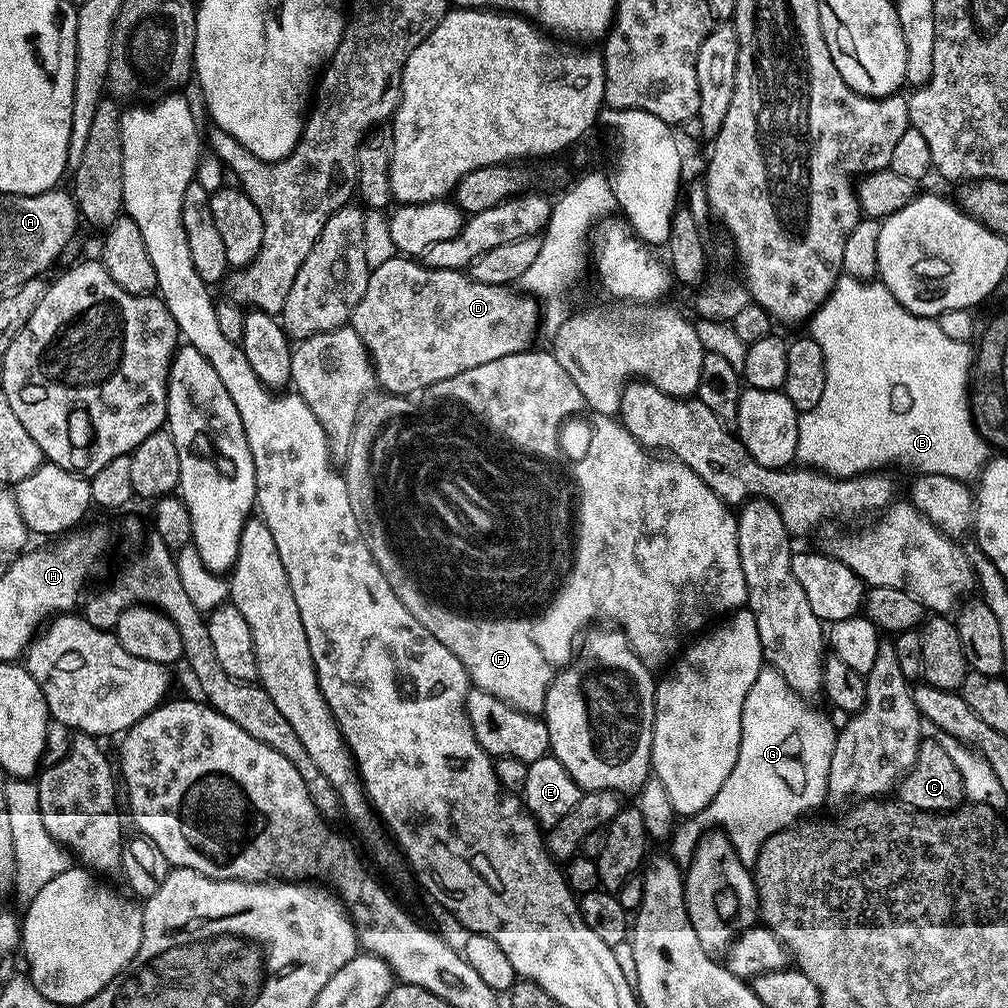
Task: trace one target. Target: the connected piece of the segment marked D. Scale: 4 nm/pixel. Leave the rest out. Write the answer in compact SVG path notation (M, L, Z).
M397 254L369 271L366 294L362 294L354 313L354 327L368 351L375 379L384 387L381 389L388 394L411 397L412 392L423 393L432 384L471 367L527 352L536 332L537 301L528 294L520 296L516 297L503 284L490 286L473 280L463 271L427 268L419 259Z

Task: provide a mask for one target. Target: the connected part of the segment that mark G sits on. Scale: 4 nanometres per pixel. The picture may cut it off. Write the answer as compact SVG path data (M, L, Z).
M767 666L761 667L758 678L754 678L754 686L750 686L750 694L746 694L746 702L742 706L742 738L738 762L734 762L730 778L722 782L722 790L714 794L711 802L697 816L681 819L670 837L670 855L677 864L691 864L696 843L700 841L705 830L722 829L730 838L740 861L749 866L755 865L762 846L774 833L781 832L783 828L793 827L801 818L807 817L804 815L811 808L825 803L828 794L830 754L834 754L838 728L822 713L815 712L812 708L804 709L804 704L805 701L790 688L782 674Z

